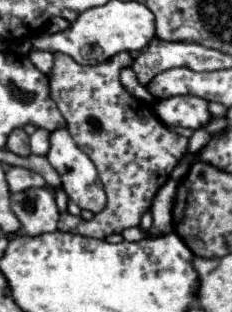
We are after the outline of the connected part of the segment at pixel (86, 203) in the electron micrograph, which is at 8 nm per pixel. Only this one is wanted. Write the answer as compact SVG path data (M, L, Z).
M57 129L51 133L51 149L47 153L47 159L51 167L55 167L55 171L59 173L63 189L73 203L77 203L81 209L89 209L91 213L99 213L105 207L105 189L97 175L97 169L93 161L75 145L67 129Z

